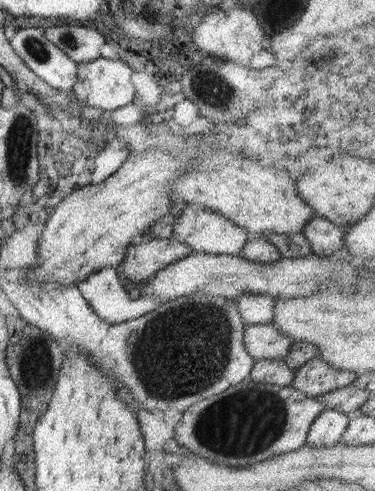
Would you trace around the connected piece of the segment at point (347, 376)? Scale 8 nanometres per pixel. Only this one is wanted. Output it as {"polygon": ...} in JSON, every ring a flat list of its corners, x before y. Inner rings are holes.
{"polygon":[[318,355,295,370,290,386,316,397,352,384,357,375,356,372,337,370]]}

